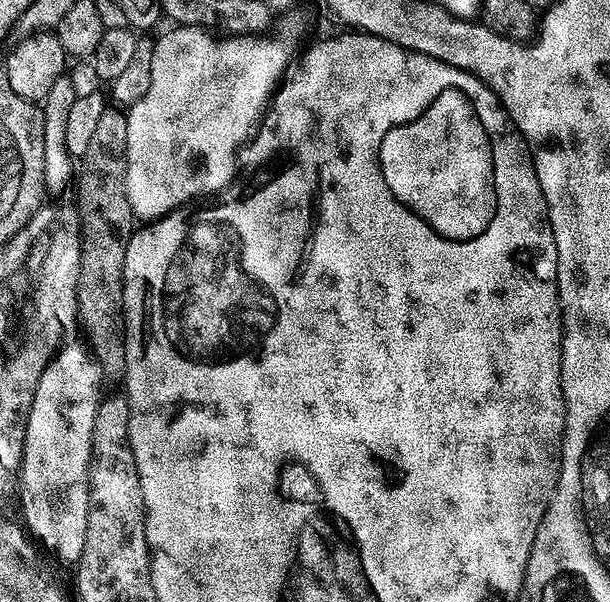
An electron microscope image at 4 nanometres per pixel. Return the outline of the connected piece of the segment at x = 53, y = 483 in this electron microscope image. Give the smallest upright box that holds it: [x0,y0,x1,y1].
[17,343,105,565]

